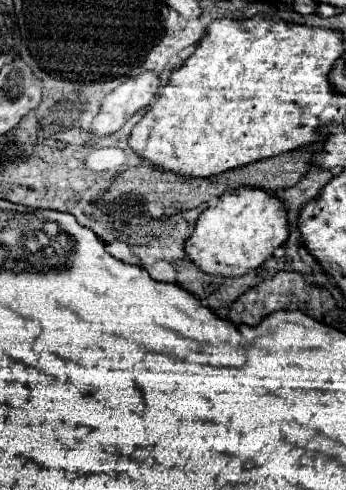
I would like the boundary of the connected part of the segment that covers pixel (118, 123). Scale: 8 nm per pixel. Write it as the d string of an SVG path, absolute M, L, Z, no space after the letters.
M154 70L128 78L102 100L100 114L92 122L92 130L100 136L120 130L138 110L150 106L160 92L160 78Z

